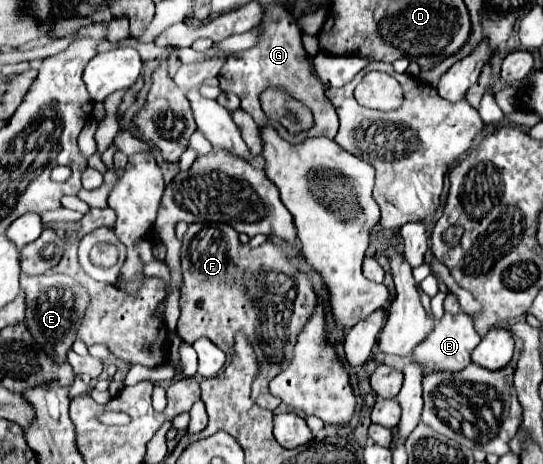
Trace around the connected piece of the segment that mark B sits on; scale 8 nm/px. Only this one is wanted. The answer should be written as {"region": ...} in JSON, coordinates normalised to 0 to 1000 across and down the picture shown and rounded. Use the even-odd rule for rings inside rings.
{"region":[[[820,672],[820,681],[801,698],[797,716],[764,750],[761,776],[779,784],[779,802],[816,797],[816,802],[845,802],[867,784],[867,759],[882,741],[886,724],[871,707],[871,690],[856,672]]]}

